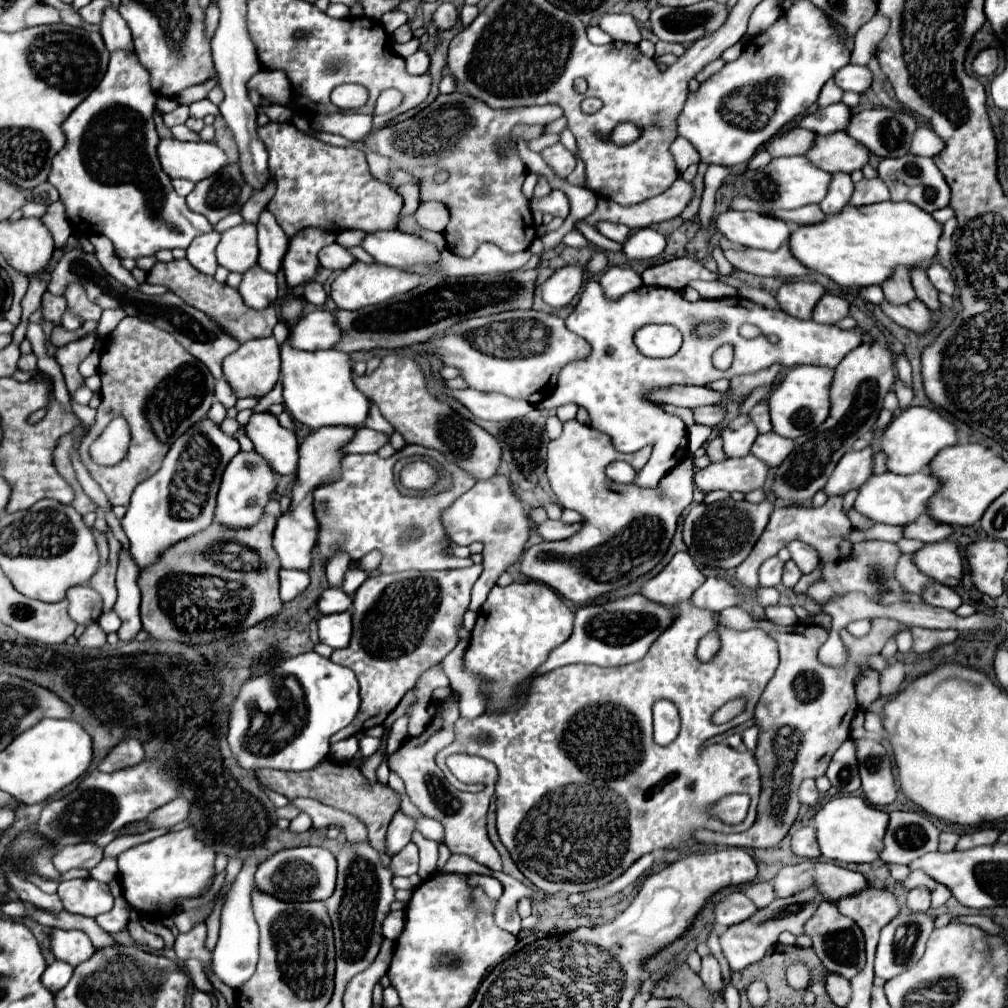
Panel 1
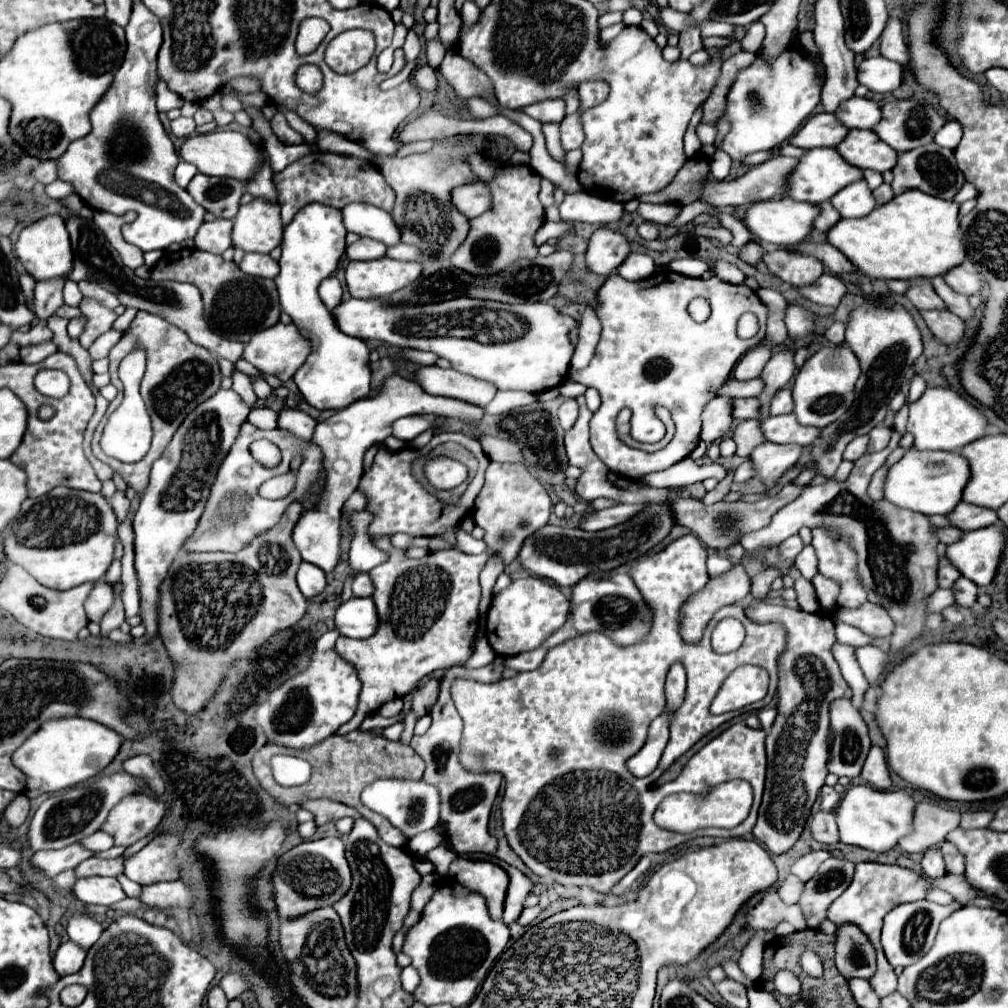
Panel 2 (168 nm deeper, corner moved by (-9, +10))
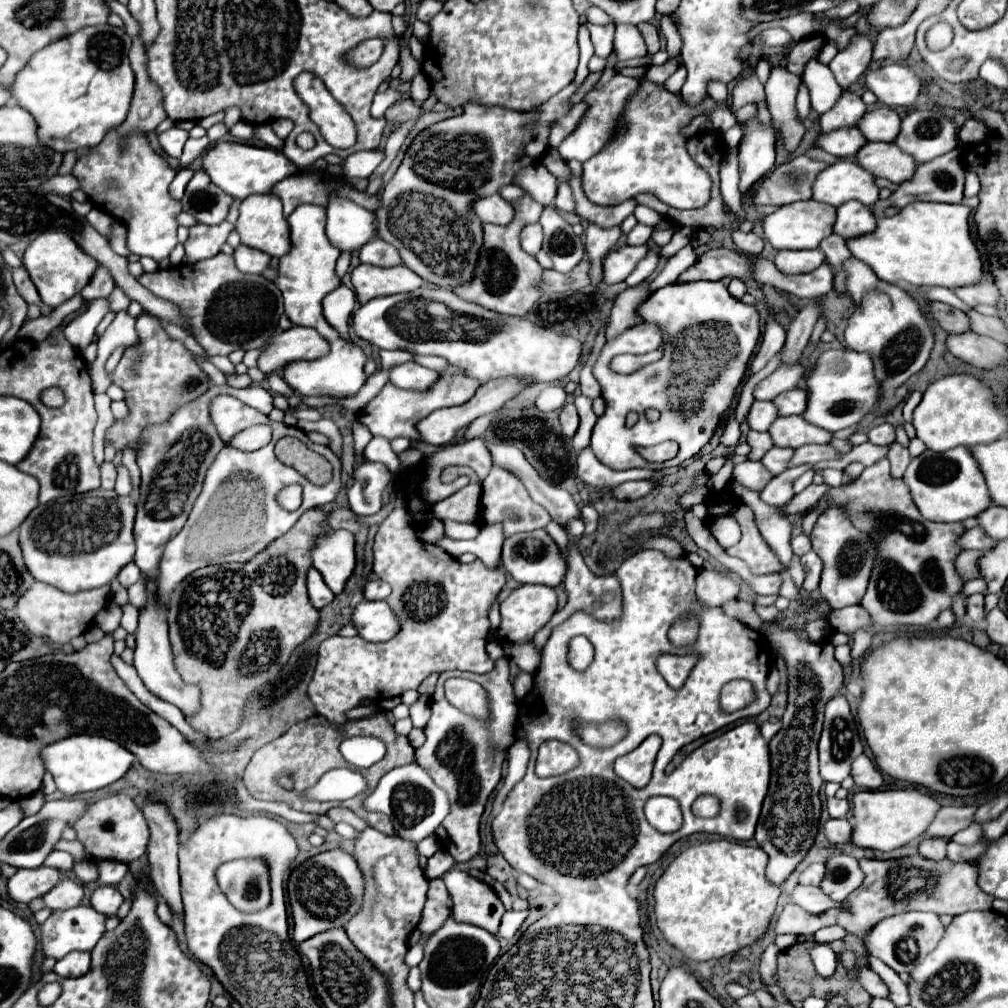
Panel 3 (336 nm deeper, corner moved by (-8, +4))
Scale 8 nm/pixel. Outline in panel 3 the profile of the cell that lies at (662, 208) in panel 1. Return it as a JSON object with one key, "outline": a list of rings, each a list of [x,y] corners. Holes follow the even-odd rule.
{"outline":[[[796,156],[786,164],[774,168],[754,190],[752,200],[754,204],[774,204],[784,206],[798,200],[812,198],[812,182],[816,176],[826,168],[826,162]]]}

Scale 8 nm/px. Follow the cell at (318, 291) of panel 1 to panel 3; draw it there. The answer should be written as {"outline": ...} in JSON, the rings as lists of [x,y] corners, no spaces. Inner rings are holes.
{"outline":[[[338,286],[334,292],[330,292],[322,300],[322,306],[324,306],[326,322],[338,330],[340,338],[344,338],[346,342],[352,342],[352,338],[350,338],[350,316],[356,308],[354,292],[346,286]]]}

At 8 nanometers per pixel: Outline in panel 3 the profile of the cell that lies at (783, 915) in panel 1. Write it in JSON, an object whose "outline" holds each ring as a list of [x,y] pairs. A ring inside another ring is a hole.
{"outline":[[[846,854],[832,856],[826,864],[826,878],[820,888],[832,900],[846,900],[864,880],[864,872],[858,866],[858,860]]]}

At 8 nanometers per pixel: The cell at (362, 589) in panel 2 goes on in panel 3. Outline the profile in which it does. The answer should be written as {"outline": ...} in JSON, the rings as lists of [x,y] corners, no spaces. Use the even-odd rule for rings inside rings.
{"outline":[[[372,580],[372,582],[368,582],[364,596],[366,596],[366,600],[386,600],[390,596],[390,592],[392,592],[392,588],[388,582]]]}

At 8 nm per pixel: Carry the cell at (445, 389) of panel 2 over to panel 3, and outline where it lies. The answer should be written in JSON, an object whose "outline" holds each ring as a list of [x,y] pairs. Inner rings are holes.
{"outline":[[[404,362],[394,368],[390,368],[390,382],[400,388],[416,388],[416,390],[426,390],[432,386],[432,382],[438,378],[438,374],[430,368],[424,368],[416,362]]]}

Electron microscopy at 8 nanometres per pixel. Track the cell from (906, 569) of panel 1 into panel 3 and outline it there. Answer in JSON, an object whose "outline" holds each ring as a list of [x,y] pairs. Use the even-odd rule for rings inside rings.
{"outline":[[[964,550],[958,558],[956,558],[956,568],[960,570],[960,574],[964,574],[964,578],[980,578],[980,566],[978,560],[984,556],[982,550]]]}

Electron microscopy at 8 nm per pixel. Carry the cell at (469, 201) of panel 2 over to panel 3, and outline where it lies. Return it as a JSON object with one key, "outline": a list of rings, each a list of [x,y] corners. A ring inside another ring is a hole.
{"outline":[[[498,194],[488,198],[478,198],[474,202],[474,212],[482,222],[490,222],[490,224],[506,226],[514,220],[514,206]]]}

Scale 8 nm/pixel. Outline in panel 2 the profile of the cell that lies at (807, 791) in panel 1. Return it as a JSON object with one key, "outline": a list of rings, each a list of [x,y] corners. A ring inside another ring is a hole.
{"outline":[[[831,786],[821,788],[821,808],[823,810],[833,810],[839,800],[841,800],[841,796]]]}

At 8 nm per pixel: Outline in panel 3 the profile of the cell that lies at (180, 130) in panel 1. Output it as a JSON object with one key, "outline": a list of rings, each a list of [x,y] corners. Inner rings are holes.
{"outline":[[[180,128],[166,130],[164,134],[158,136],[160,146],[162,146],[164,152],[166,152],[168,156],[172,156],[172,158],[180,158],[186,140],[188,140],[188,132],[186,132],[186,130],[180,130]]]}

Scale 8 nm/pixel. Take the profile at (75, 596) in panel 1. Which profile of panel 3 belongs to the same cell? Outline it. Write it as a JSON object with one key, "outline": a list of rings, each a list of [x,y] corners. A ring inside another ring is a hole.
{"outline":[[[110,602],[104,610],[100,610],[100,614],[96,616],[94,624],[100,630],[104,630],[106,634],[110,634],[110,632],[114,632],[120,626],[120,618],[122,618],[122,608],[118,604]]]}

